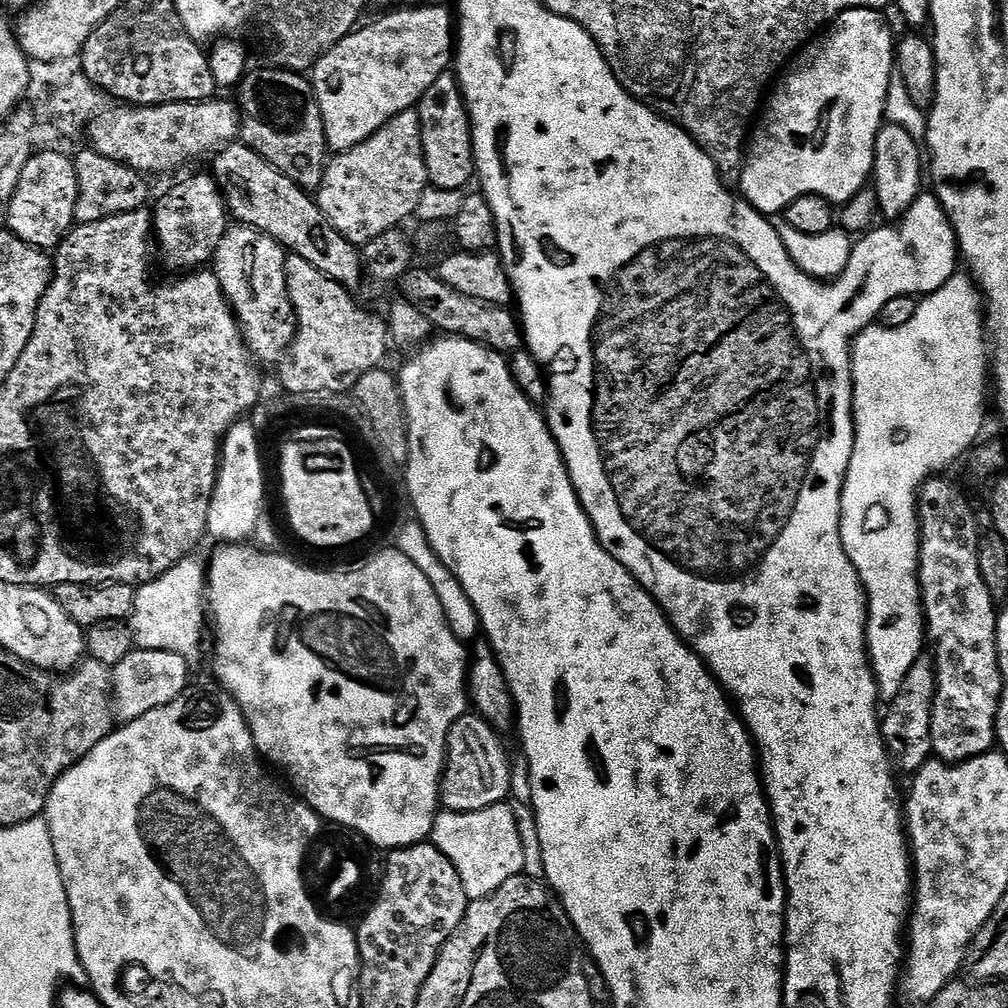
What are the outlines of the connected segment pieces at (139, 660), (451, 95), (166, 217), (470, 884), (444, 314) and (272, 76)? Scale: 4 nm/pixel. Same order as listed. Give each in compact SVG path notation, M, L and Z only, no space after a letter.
M136 648L118 666L110 669L114 708L121 721L136 720L150 710L158 710L174 698L178 698L189 687L188 668L190 661L173 652Z
M451 71L443 72L438 82L434 82L434 86L430 86L426 94L422 94L418 111L420 113L420 141L424 151L429 185L448 191L467 189L466 186L471 180L473 183L476 170L476 159L472 149L472 124L468 120L468 107L464 105L464 95L460 93L460 83L456 81Z
M211 175L192 176L181 184L176 184L154 207L154 240L158 245L158 256L164 259L168 268L188 268L184 270L200 270L204 264L215 257L222 238L228 233L230 227L230 213L227 204L224 203L224 194L220 185Z
M505 802L473 812L444 810L432 824L431 843L442 850L442 854L450 858L454 870L458 870L458 878L462 878L462 886L469 901L481 900L494 894L502 882L510 882L510 878L525 871L524 840L520 837L520 824L510 805Z
M409 271L402 281L403 295L414 306L418 306L430 318L430 322L441 333L449 336L462 336L464 339L481 344L491 352L515 354L525 347L522 325L517 313L503 304L491 304L478 298L470 298L449 284L444 283L439 275L428 272Z
M275 66L267 67L261 72L249 71L238 85L239 139L305 192L315 193L330 159L316 96L312 92L311 83L301 73Z

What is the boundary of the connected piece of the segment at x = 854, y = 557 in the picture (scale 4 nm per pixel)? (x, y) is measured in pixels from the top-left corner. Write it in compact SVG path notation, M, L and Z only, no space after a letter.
M967 274L950 277L941 288L923 297L906 326L869 326L852 345L852 420L856 424L856 441L842 490L840 533L866 593L868 659L872 661L881 697L888 702L898 694L906 674L910 674L910 666L920 659L926 645L918 577L920 487L934 474L947 473L947 468L981 439L987 392L989 395L990 344L986 339L980 289Z

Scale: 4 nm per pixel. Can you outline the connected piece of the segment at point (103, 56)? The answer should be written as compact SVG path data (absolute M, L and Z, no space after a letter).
M166 8L166 18L160 18L160 38L158 42L120 42L116 38L114 24L118 20L111 16L97 26L94 34L86 42L84 51L78 57L78 64L81 64L83 75L87 76L90 82L94 82L113 101L123 102L126 98L138 96L138 106L150 104L173 104L174 102L186 102L187 100L211 100L217 95L218 85L214 74L208 65L208 56L205 49L186 34L186 30L180 21L180 15L176 8Z

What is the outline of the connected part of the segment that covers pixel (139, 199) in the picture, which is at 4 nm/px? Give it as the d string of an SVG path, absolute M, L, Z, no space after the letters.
M91 148L74 156L73 164L79 180L79 196L75 204L75 221L81 224L102 222L102 218L110 218L127 212L138 212L145 207L148 200L148 184L143 175L130 166L114 162Z

